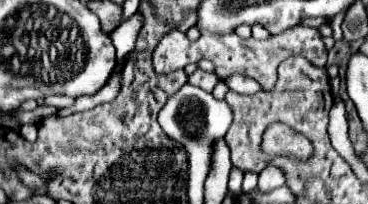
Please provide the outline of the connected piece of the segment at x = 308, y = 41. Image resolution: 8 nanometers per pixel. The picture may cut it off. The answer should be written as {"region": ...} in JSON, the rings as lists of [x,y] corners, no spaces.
{"region":[[[295,25],[295,29],[285,29],[279,35],[269,35],[265,41],[257,41],[253,37],[241,39],[235,33],[231,33],[231,35],[201,35],[193,43],[181,31],[169,33],[169,73],[175,69],[183,69],[189,63],[197,63],[199,59],[209,59],[215,65],[215,73],[219,80],[224,81],[233,73],[241,73],[255,79],[259,85],[275,85],[277,65],[291,55],[303,55],[313,65],[325,67],[327,49],[323,45],[319,31],[313,27]]]}

